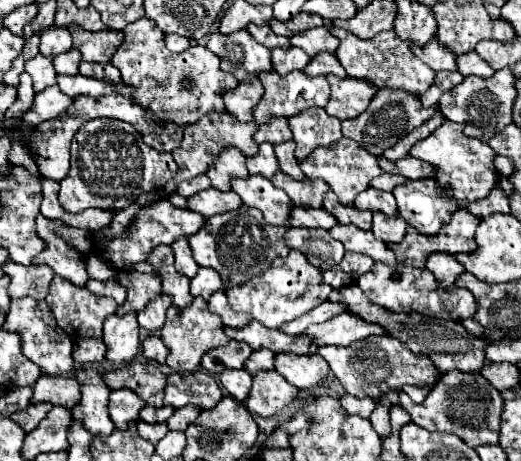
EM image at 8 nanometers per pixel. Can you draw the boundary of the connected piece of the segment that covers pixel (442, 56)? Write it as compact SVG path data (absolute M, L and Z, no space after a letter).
M433 37L433 41L429 41L429 45L413 45L411 47L413 53L425 63L425 65L437 65L435 71L439 69L447 69L447 71L457 71L457 63L455 63L455 55L449 53L449 49L445 49L445 45L441 45L437 41L437 37Z

